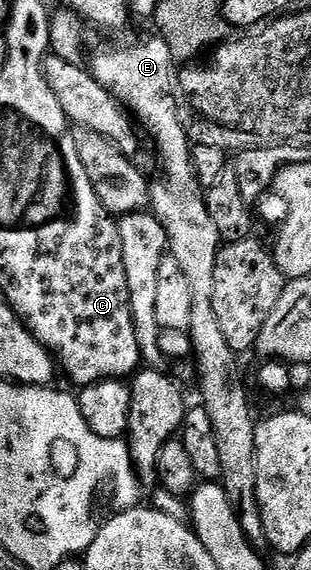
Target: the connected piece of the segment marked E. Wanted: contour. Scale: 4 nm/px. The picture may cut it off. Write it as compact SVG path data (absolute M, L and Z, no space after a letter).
M153 35L144 43L100 50L88 69L98 85L114 96L131 113L141 130L144 129L154 139L164 181L153 180L149 186L150 211L165 230L167 250L174 261L178 261L190 285L190 325L187 332L192 337L192 355L196 359L196 371L200 374L200 395L204 398L201 399L202 405L210 417L210 425L218 441L219 482L236 511L241 530L249 540L259 540L263 531L260 511L256 508L256 423L248 409L248 399L243 389L232 376L232 366L238 359L237 352L226 345L226 339L218 329L218 319L214 317L214 265L222 240L218 229L214 229L214 221L210 221L205 192L193 168L192 144L181 124L178 79L172 54L164 39Z

